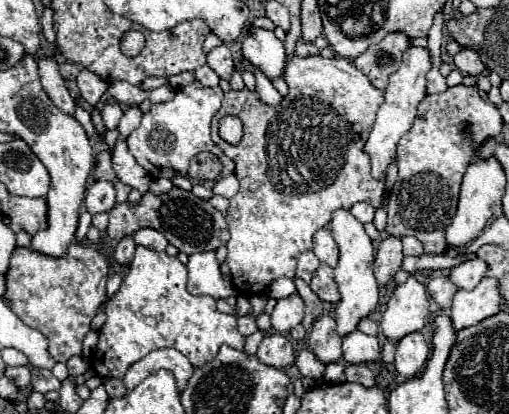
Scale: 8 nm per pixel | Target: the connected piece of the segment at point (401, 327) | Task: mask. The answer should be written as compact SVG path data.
M410 274L408 280L394 290L386 304L386 312L380 322L384 336L398 342L402 336L422 330L430 314L428 306L430 302L424 284Z

